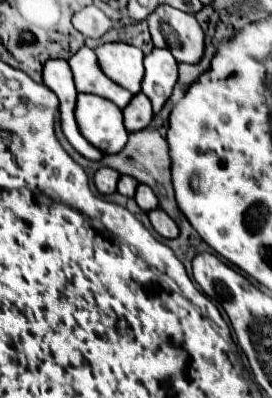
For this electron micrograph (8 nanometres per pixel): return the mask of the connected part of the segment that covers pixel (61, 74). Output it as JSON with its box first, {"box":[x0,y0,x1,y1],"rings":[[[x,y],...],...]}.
{"box":[42,59,102,161],"rings":[[[52,59],[44,65],[42,73],[44,85],[56,93],[60,99],[60,123],[62,133],[68,139],[68,143],[86,159],[100,161],[102,153],[92,147],[80,133],[76,119],[74,119],[74,105],[76,105],[76,87],[72,85],[72,71],[68,69],[68,63],[64,59]]]}

